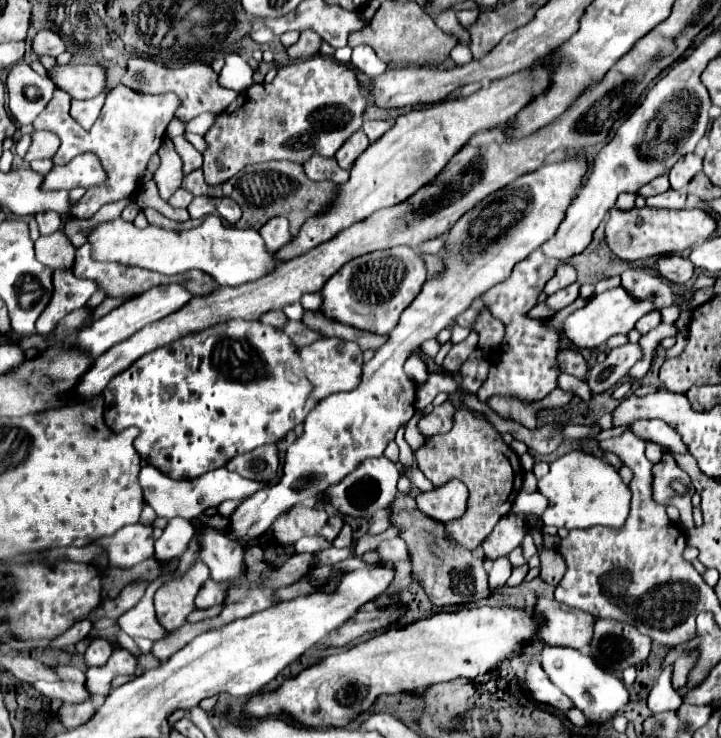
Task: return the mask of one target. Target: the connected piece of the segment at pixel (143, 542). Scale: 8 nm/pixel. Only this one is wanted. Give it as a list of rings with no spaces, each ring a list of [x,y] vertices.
[[[142,523],[126,525],[112,537],[104,537],[96,543],[106,549],[110,565],[116,567],[134,567],[154,555],[152,527]]]

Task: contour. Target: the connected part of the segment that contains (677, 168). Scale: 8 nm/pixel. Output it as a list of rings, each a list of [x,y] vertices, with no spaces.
[[[698,153],[682,155],[676,161],[676,165],[670,169],[672,189],[684,189],[700,171],[702,171],[702,155],[698,155]]]

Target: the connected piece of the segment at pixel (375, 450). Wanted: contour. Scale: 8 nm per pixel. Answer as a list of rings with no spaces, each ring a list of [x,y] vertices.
[[[568,153],[562,161],[546,163],[540,171],[522,175],[516,183],[488,195],[468,211],[446,235],[446,273],[426,281],[412,307],[376,355],[362,365],[362,381],[350,393],[336,393],[314,405],[304,421],[304,433],[286,449],[284,475],[278,485],[268,485],[244,499],[232,517],[232,535],[254,541],[270,529],[274,519],[298,503],[308,503],[330,485],[340,483],[368,457],[380,457],[396,431],[414,415],[416,383],[404,373],[404,361],[426,339],[436,337],[454,317],[466,311],[484,291],[504,281],[514,265],[554,237],[560,221],[588,171],[588,159]]]

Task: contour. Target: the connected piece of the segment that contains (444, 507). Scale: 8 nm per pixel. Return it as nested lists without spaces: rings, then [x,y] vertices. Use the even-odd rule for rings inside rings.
[[[454,479],[452,483],[436,487],[430,493],[420,493],[416,497],[416,503],[418,509],[430,519],[440,523],[450,523],[464,515],[466,499],[468,499],[468,489],[464,487],[464,483]]]

